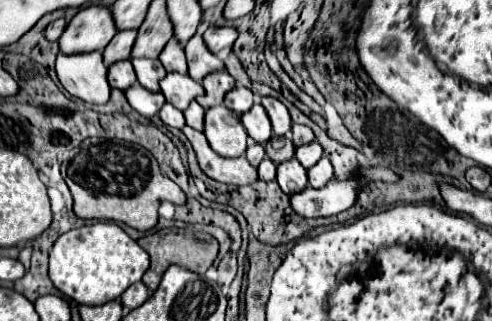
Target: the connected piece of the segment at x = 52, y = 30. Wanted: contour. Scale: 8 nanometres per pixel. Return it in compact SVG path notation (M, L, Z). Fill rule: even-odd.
M57 19L57 21L53 21L53 23L47 25L47 29L45 29L45 37L47 37L49 41L57 41L57 39L61 37L61 33L65 31L65 27L67 27L65 19Z

